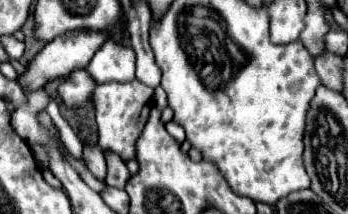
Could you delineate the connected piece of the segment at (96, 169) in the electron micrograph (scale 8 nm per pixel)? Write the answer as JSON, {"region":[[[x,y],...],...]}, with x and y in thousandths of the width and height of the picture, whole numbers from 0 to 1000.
{"region":[[[267,682],[267,692],[244,692],[244,701],[239,701],[239,720],[244,720],[250,785],[261,794],[261,813],[267,813],[279,841],[302,850],[307,766],[302,766],[302,729],[296,729],[290,692],[279,692],[279,682]]]}

